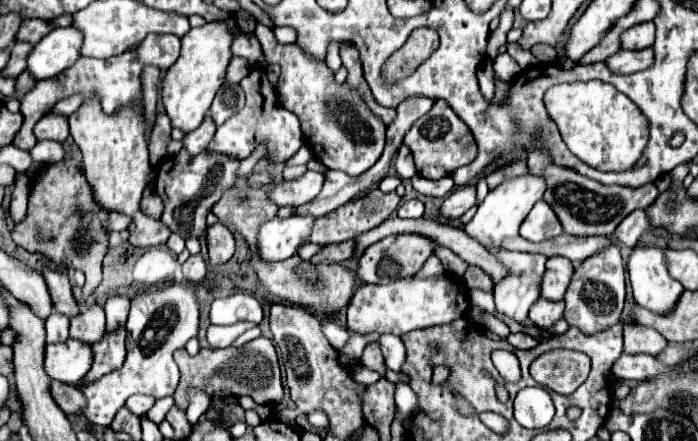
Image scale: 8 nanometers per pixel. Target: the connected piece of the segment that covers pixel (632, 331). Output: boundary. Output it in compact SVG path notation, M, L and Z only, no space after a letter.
M626 325L624 327L624 353L652 353L658 355L664 351L668 341L650 327L642 325Z

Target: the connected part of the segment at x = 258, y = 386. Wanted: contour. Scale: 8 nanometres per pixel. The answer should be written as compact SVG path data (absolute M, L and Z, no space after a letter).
M258 337L250 343L246 343L240 349L226 347L226 349L200 349L196 357L190 357L186 349L178 349L174 353L174 361L180 367L180 383L174 393L176 407L186 411L186 389L188 387L210 387L210 397L238 397L238 395L250 395L256 405L268 405L268 403L280 403L284 397L284 387L280 379L280 367L274 343L266 337Z

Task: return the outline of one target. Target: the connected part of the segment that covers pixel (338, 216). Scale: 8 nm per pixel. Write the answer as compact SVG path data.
M372 189L362 199L346 203L344 207L339 207L336 211L316 219L307 243L325 245L354 239L360 233L366 233L372 227L380 225L384 219L388 219L388 215L398 207L398 203L400 203L400 197L396 193L382 193L380 189Z

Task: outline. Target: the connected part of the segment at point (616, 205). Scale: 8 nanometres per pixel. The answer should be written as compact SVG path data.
M536 131L532 137L532 145L526 147L528 155L528 169L536 175L544 175L548 189L544 193L544 201L554 209L558 215L564 231L568 235L582 237L582 231L586 231L586 225L618 225L628 213L634 209L648 209L652 205L652 197L658 197L660 191L654 183L632 189L632 187L622 187L622 185L602 185L590 177L580 175L578 171L556 165L552 161L550 151L542 143L542 133Z

